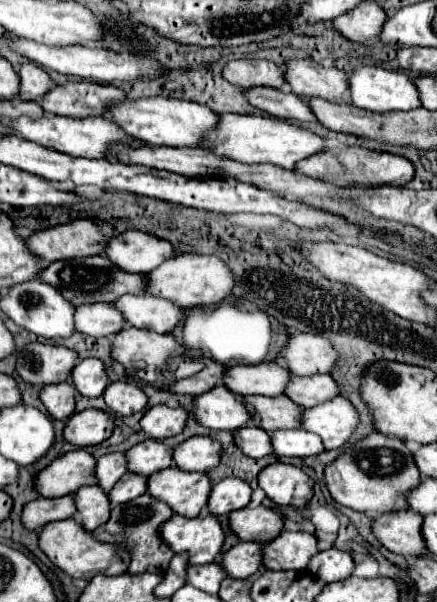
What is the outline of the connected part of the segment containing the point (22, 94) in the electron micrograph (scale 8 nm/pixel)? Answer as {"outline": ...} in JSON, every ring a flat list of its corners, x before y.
{"outline":[[23,63,19,69,19,99,23,101,39,101,39,97,43,97,43,93,47,93,53,85,53,81,49,79,49,75,33,65,33,63]]}

